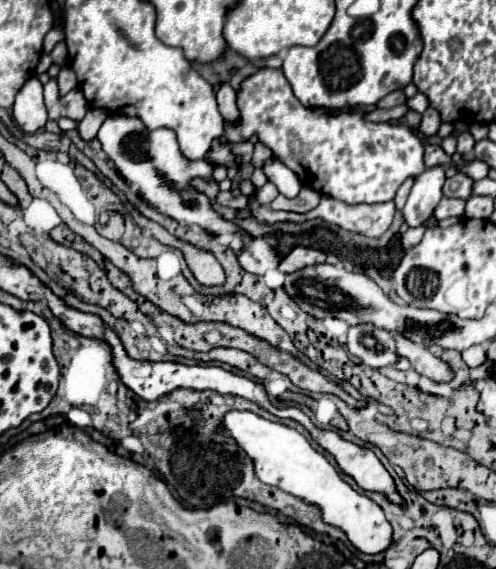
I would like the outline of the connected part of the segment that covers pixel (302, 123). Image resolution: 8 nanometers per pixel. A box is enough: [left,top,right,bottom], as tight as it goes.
[205,68,425,204]

